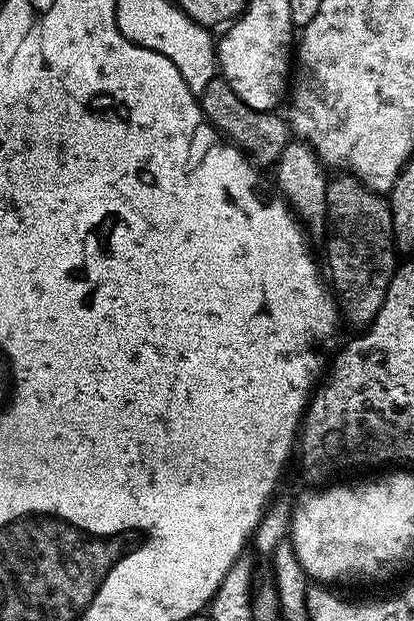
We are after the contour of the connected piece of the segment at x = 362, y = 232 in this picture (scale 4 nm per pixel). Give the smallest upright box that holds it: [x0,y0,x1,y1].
[324,174,398,326]

